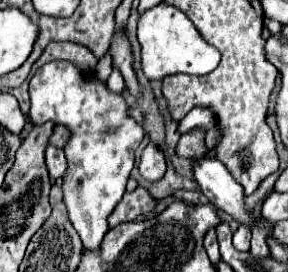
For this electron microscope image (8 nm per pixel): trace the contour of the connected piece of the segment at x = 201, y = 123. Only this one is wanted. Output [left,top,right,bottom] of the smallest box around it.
[179,107,215,133]

